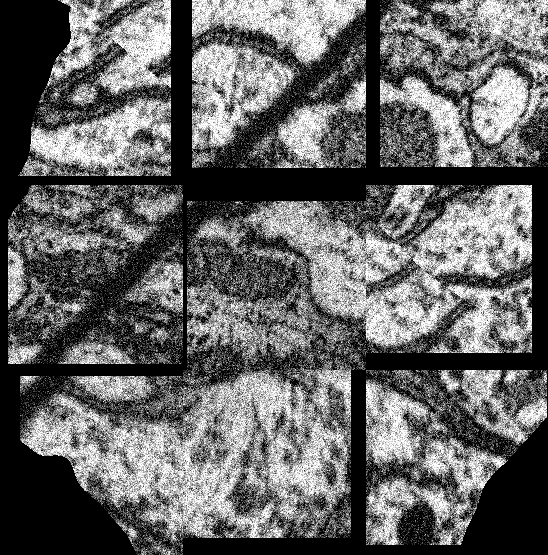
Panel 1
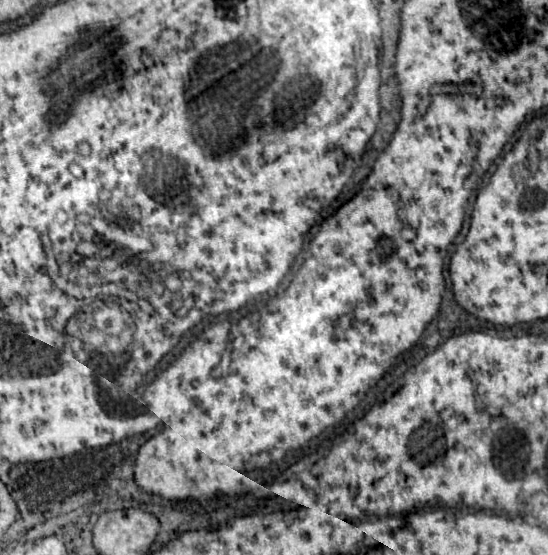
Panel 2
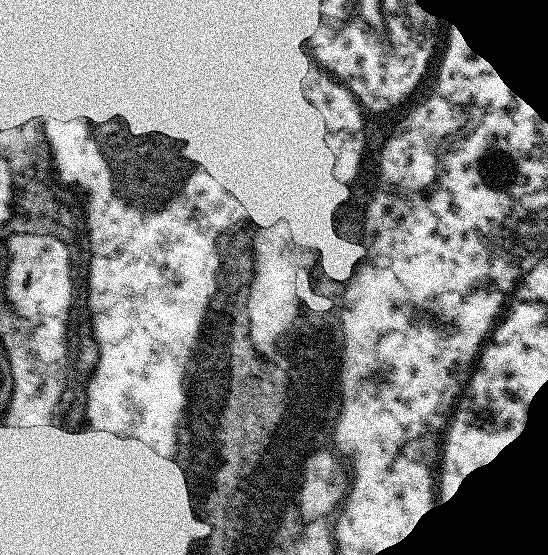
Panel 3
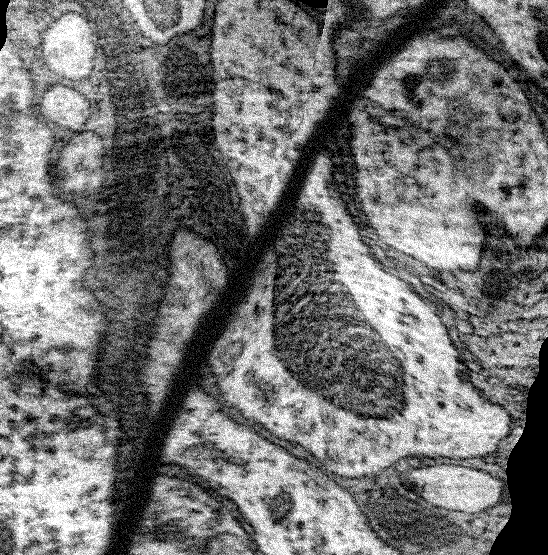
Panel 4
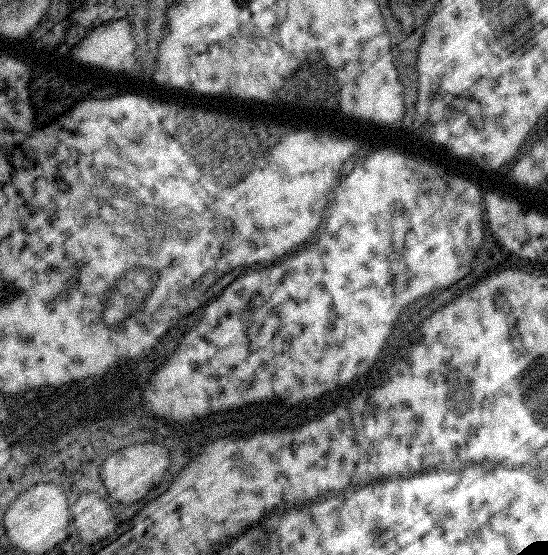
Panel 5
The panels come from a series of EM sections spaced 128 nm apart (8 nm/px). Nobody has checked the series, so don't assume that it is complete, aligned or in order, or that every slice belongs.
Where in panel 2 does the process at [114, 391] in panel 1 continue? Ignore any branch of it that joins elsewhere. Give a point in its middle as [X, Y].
[124, 537]

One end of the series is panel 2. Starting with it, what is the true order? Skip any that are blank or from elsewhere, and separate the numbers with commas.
2, 5, 4, 3, 1

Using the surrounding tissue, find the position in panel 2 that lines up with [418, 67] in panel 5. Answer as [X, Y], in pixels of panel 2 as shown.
[410, 67]

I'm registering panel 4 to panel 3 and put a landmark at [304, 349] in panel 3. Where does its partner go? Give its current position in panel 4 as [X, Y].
[156, 307]

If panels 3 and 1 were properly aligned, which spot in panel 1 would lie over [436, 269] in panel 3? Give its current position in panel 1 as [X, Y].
[295, 479]

